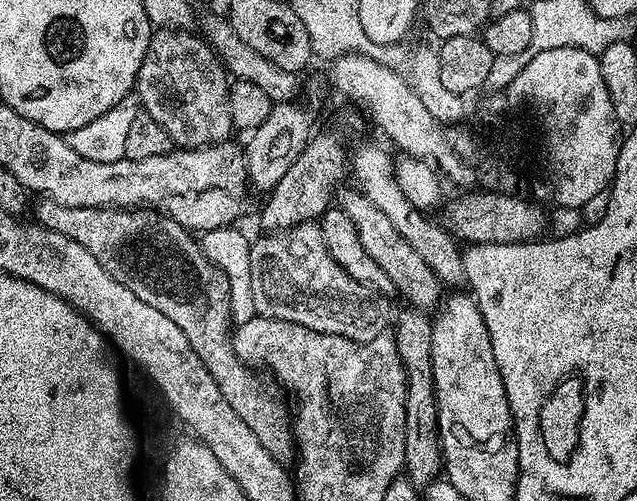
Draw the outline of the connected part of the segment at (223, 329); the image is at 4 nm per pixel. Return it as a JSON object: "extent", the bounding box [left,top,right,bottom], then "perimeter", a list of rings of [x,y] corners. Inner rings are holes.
{"extent":[37,198,295,461],"perimeter":[[[48,198],[41,200],[38,207],[37,222],[42,226],[52,229],[56,233],[64,233],[64,237],[72,237],[72,241],[80,241],[120,285],[128,285],[140,301],[148,301],[152,309],[160,309],[164,317],[176,321],[180,329],[184,329],[184,337],[196,349],[196,357],[204,361],[208,373],[220,385],[220,393],[224,393],[224,401],[244,417],[244,425],[256,433],[260,445],[268,449],[274,458],[286,461],[291,458],[295,450],[294,432],[292,430],[292,411],[282,404],[282,399],[274,395],[274,391],[261,379],[261,374],[255,373],[246,364],[240,362],[234,352],[234,340],[232,338],[232,320],[230,313],[229,279],[219,267],[210,262],[208,256],[202,251],[202,244],[185,227],[181,227],[175,219],[169,215],[163,215],[153,209],[123,209],[121,207],[65,207]]]}

